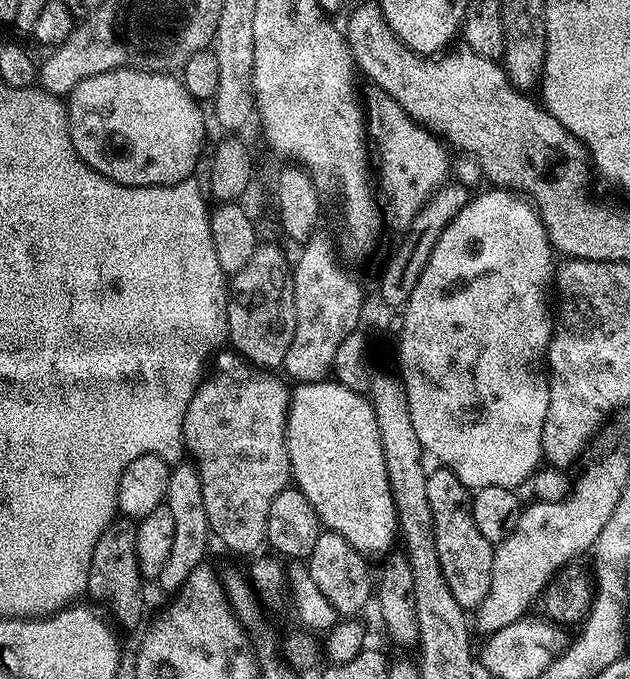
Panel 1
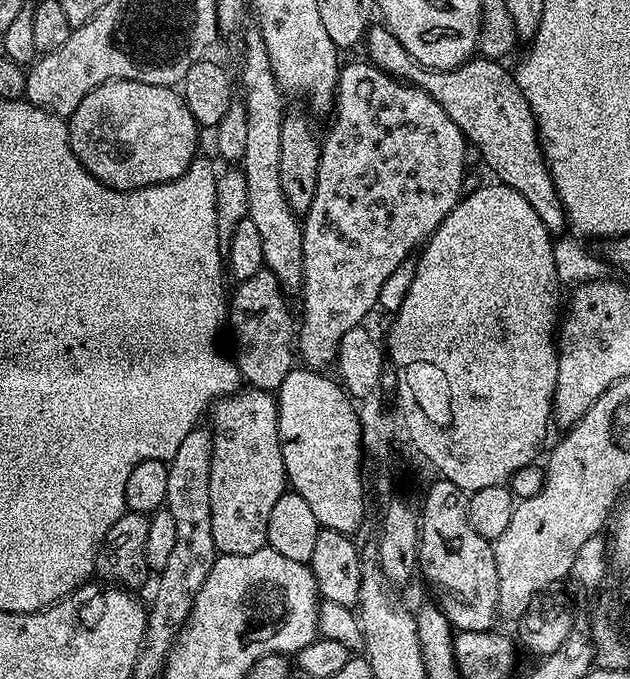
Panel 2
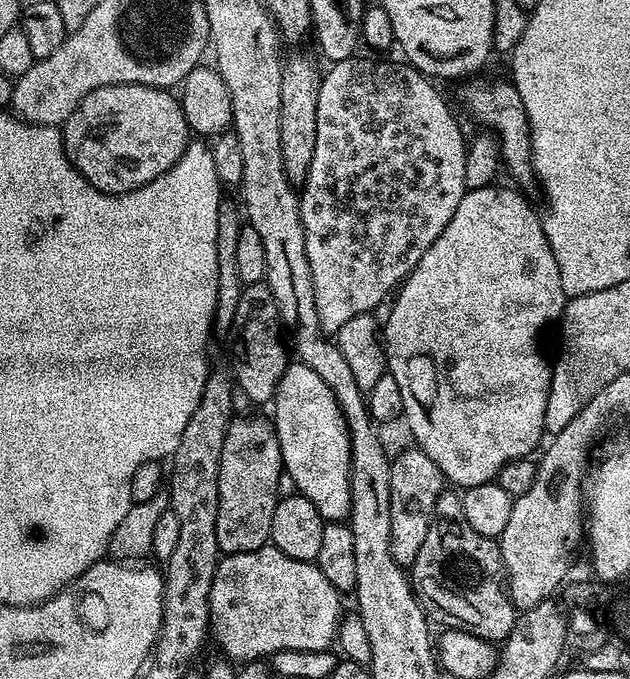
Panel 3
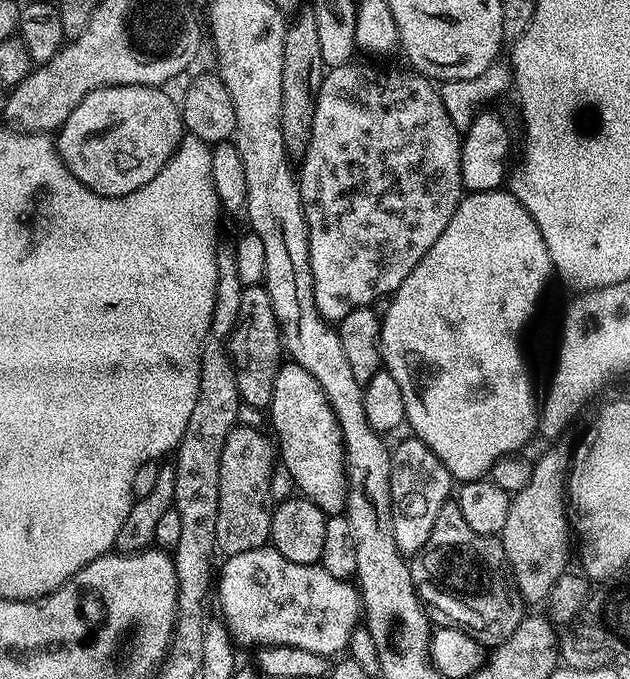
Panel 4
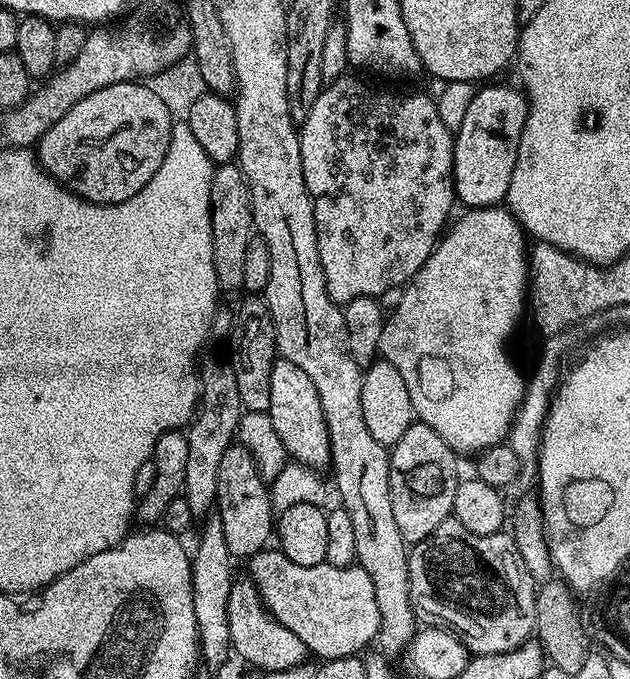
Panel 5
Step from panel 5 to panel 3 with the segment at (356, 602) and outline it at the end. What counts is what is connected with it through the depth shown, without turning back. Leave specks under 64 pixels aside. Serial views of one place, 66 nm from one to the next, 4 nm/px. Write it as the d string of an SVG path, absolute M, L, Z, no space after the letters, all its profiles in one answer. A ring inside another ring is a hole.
M265 546L253 552L233 552L225 555L216 566L214 582L212 583L210 598L208 599L210 632L212 636L216 635L216 640L220 643L221 650L229 656L225 657L232 662L259 661L261 658L267 657L274 652L324 652L325 650L331 649L328 648L331 644L333 647L340 630L340 622L342 619L340 600L342 600L342 593L334 586L330 586L330 582L326 582L326 574L322 574L320 567L313 561L295 560L286 554L282 554L282 550L278 550L274 546Z

